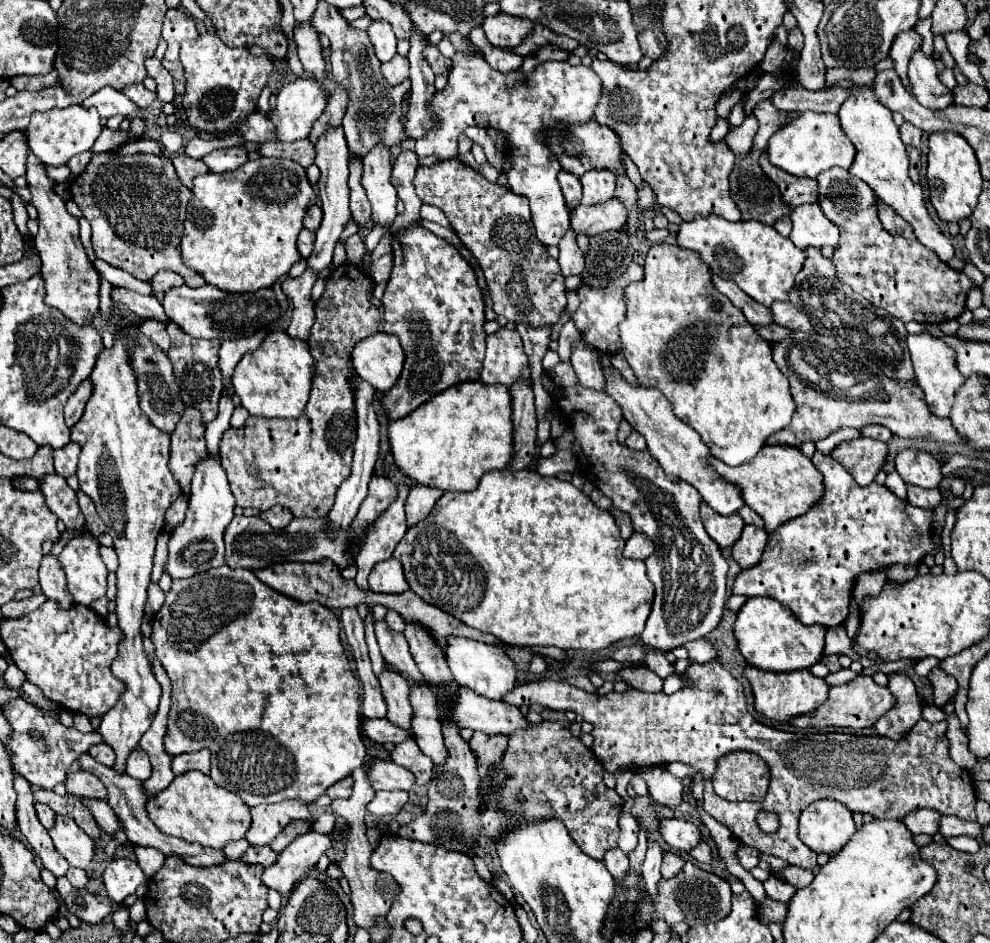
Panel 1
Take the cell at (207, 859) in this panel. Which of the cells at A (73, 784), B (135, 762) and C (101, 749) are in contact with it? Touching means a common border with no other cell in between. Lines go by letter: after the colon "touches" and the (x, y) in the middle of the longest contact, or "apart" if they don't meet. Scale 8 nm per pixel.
A: touches (97, 778)
B: touches (133, 777)
C: touches (97, 761)

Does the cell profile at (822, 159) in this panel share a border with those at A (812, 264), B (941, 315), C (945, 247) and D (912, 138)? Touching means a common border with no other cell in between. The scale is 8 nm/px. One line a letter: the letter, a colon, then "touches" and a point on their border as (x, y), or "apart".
A: apart
B: touches (830, 168)
C: touches (848, 139)
D: apart

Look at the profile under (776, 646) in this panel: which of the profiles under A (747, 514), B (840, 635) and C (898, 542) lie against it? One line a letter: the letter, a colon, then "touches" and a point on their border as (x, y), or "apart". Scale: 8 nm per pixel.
A: apart
B: touches (824, 641)
C: touches (789, 608)

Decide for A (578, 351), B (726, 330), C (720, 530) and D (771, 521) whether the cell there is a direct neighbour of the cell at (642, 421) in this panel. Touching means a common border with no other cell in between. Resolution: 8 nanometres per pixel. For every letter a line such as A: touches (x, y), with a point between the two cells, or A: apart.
A: touches (604, 378)
B: touches (679, 418)
C: touches (717, 511)
D: touches (727, 480)

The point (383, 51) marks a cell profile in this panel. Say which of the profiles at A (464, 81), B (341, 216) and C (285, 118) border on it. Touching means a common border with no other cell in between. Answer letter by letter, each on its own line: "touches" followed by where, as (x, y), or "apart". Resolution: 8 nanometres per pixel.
A: apart
B: apart
C: apart

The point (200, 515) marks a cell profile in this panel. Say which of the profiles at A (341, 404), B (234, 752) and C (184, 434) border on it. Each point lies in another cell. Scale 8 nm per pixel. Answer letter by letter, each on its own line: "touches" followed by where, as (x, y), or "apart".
A: touches (227, 480)
B: touches (198, 572)
C: touches (193, 473)

